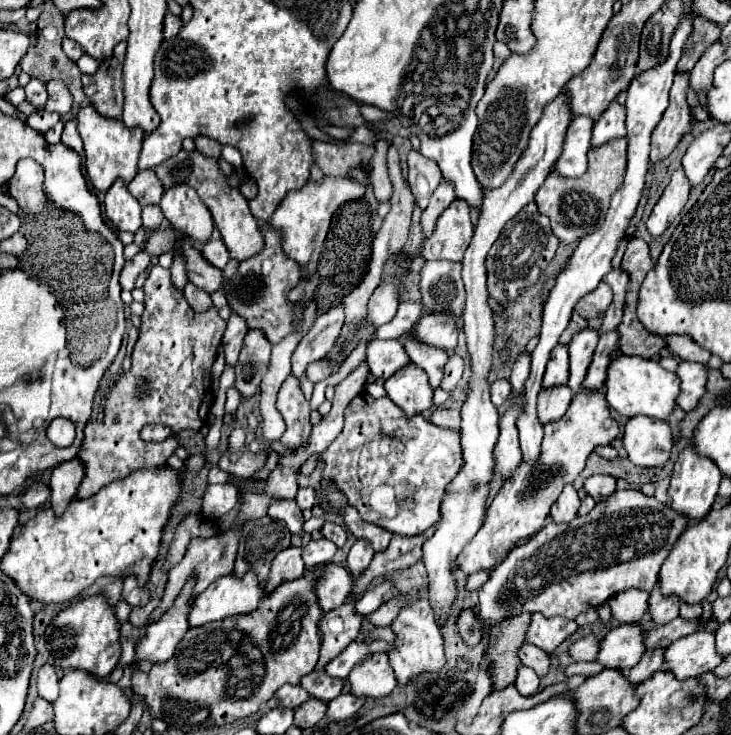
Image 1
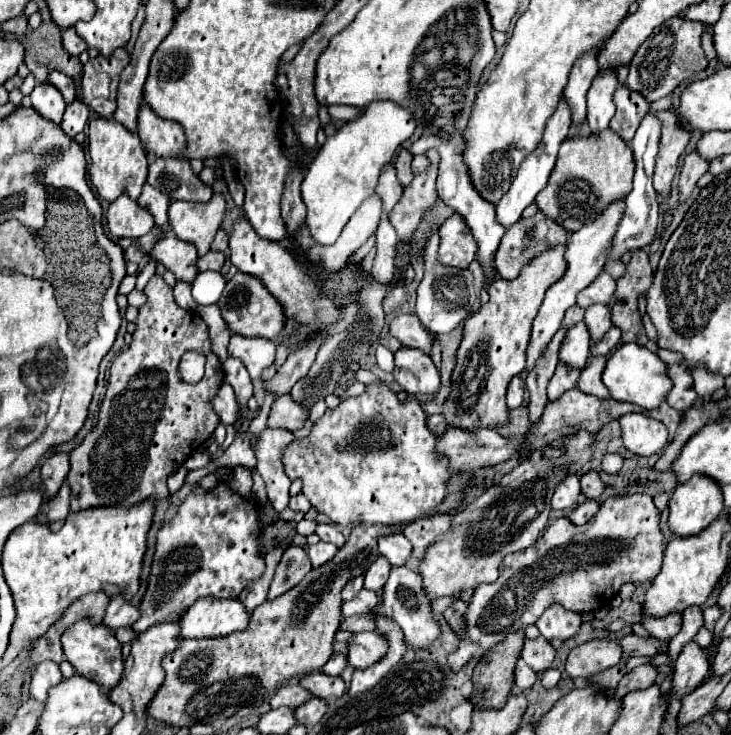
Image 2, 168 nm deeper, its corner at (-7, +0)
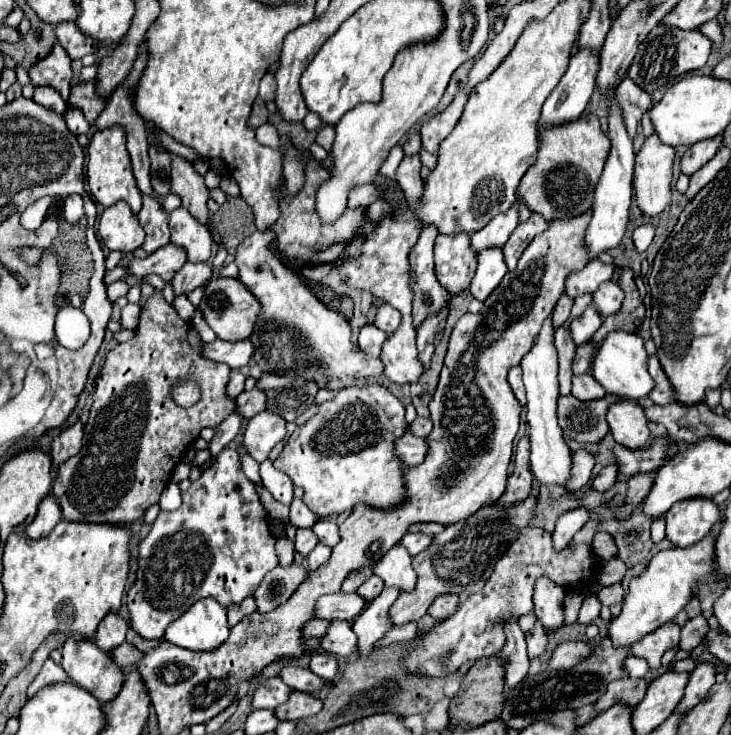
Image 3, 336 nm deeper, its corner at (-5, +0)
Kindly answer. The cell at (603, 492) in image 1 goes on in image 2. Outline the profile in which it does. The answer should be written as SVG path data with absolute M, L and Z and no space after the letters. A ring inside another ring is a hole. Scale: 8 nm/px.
M596 471L584 473L584 475L580 477L580 483L582 483L582 493L584 493L586 497L590 497L590 499L598 499L598 497L602 495L602 491L606 489Z

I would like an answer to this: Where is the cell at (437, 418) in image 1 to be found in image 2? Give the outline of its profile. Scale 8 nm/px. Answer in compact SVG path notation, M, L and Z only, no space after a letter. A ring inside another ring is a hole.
M430 415L430 417L428 417L428 421L426 421L426 425L428 425L428 429L430 429L432 433L436 433L436 435L440 435L442 431L446 431L446 429L448 429L446 421L442 419L442 415Z

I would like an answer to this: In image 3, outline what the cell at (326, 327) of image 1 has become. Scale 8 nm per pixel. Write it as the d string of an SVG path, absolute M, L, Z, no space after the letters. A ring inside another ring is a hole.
M256 387L256 389L252 389L252 391L240 393L238 399L236 399L236 405L238 405L238 409L244 413L244 417L250 419L250 417L254 417L256 413L260 413L260 411L266 409L266 401L268 401L266 391L260 389L260 387Z

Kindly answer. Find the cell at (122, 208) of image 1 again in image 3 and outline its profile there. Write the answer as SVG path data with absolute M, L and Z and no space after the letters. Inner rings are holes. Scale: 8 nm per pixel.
M118 201L102 213L98 233L108 249L124 253L138 249L144 241L144 227L140 227L140 221L124 201Z

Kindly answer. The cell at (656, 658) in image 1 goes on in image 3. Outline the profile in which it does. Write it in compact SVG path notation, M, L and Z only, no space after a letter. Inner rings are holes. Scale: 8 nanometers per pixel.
M644 679L612 681L608 685L608 691L600 697L600 701L596 701L596 711L606 711L618 701L626 703L628 707L636 707L644 699L646 687L648 687L648 683Z

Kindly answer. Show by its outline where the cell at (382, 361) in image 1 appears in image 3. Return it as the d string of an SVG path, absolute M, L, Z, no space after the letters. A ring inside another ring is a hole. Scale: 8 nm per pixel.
M364 325L360 329L360 337L358 337L358 345L360 349L364 351L364 355L372 355L374 359L380 357L380 351L382 351L382 345L384 341L388 339L388 335L384 331L380 331L378 327L374 325Z

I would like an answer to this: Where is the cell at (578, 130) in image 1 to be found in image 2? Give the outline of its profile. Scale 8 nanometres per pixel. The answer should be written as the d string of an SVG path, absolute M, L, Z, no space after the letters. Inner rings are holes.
M598 71L588 91L588 125L590 131L596 133L598 129L606 129L616 105L614 105L614 91L618 89L618 73L614 71Z

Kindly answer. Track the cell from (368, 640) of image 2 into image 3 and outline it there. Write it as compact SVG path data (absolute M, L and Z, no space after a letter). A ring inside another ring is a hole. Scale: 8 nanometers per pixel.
M332 621L328 633L322 639L322 647L326 651L342 655L342 657L356 653L358 643L356 643L356 633L352 631L352 623L348 623L348 621L336 621L334 623Z

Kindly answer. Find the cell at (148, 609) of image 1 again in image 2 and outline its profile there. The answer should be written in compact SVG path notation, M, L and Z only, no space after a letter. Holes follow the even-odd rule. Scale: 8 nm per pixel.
M238 465L232 475L218 483L212 491L204 495L190 493L178 507L176 515L162 525L156 537L154 561L148 577L148 589L140 603L140 619L134 623L134 631L140 635L148 627L156 623L176 623L188 611L188 607L202 597L216 599L234 599L240 591L254 579L260 579L264 565L264 539L262 539L262 523L258 519L256 503L252 497L252 471Z

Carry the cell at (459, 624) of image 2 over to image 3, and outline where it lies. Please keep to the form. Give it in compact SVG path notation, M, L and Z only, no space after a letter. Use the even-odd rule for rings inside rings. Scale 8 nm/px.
M440 595L428 609L428 613L438 619L444 621L446 617L450 617L454 611L458 609L458 597L456 595Z

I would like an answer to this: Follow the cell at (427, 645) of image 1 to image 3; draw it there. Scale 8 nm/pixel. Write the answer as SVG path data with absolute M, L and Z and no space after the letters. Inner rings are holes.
M394 545L374 567L386 587L398 587L402 593L416 587L416 573L410 565L410 555L402 545Z

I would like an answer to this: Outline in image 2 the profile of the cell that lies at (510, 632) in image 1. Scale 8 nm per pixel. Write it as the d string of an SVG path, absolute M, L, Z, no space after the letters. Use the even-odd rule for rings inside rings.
M516 631L514 635L508 635L502 643L498 643L498 647L494 647L494 651L486 653L474 673L472 673L472 695L470 695L470 703L478 709L500 709L506 705L508 701L508 695L514 687L514 665L520 657L520 651L522 651L522 643L524 643L524 635L520 631Z

